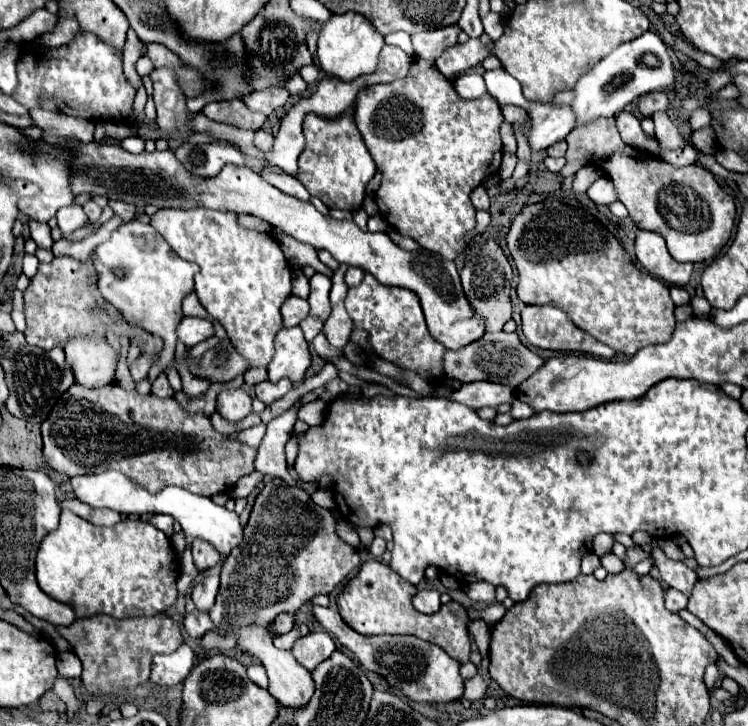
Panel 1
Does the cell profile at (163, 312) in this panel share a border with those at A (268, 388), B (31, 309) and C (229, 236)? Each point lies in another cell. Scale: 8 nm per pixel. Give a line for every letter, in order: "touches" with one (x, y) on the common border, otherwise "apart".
A: apart
B: touches (123, 315)
C: touches (177, 253)

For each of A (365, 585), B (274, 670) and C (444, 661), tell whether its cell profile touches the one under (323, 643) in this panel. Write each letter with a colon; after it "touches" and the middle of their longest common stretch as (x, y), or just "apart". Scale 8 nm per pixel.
A: apart
B: touches (298, 662)
C: touches (328, 633)

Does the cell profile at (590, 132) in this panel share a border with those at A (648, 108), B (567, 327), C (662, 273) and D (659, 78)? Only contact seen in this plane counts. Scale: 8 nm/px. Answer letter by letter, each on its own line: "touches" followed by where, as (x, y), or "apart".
A: apart
B: apart
C: touches (666, 245)
D: touches (595, 118)

